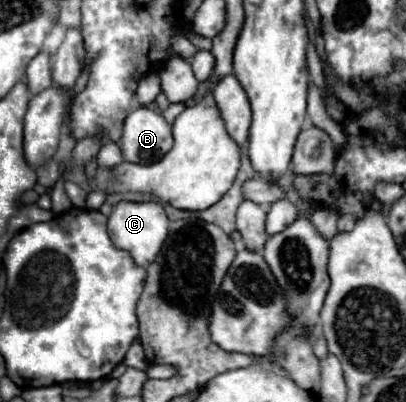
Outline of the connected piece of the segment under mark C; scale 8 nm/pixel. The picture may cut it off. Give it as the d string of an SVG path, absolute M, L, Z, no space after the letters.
M119 201L113 207L113 213L109 215L109 237L111 237L111 241L119 249L125 249L127 253L131 253L131 257L143 267L149 261L153 261L153 257L157 255L157 249L161 249L161 245L165 243L167 227L169 227L169 217L167 217L163 205L157 201L143 201L143 203Z

